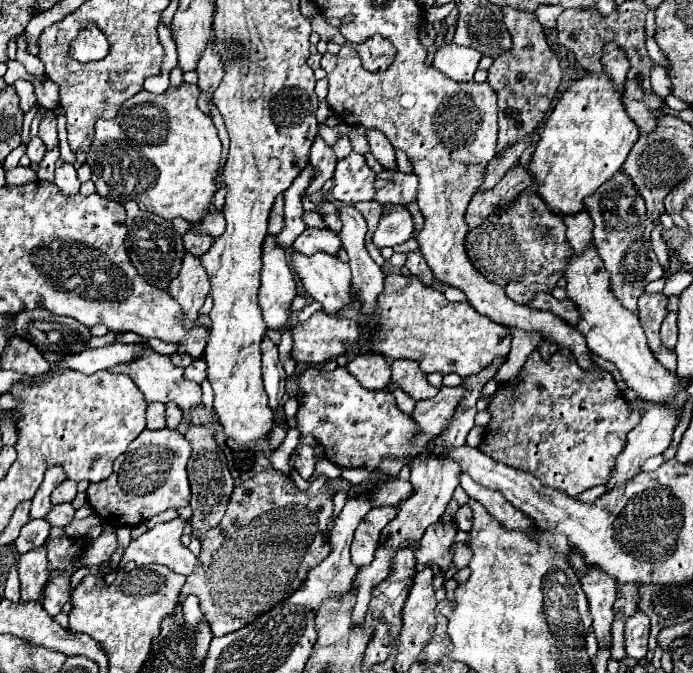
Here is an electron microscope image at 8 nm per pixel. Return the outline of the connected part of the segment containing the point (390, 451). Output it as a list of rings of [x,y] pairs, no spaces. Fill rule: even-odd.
[[[310,366],[302,376],[298,376],[298,392],[302,392],[302,404],[296,414],[298,430],[302,434],[312,434],[318,444],[322,444],[324,456],[340,468],[364,468],[370,464],[370,470],[376,470],[380,458],[404,458],[404,454],[408,454],[408,446],[412,446],[416,440],[416,422],[398,410],[394,396],[388,390],[362,388],[346,368],[338,366],[332,372],[324,372],[316,366]]]

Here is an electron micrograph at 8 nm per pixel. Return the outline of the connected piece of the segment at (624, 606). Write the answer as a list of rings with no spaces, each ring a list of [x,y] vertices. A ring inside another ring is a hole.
[[[618,584],[618,598],[614,602],[614,612],[622,612],[626,618],[630,618],[636,612],[636,606],[640,602],[638,586],[634,584]]]

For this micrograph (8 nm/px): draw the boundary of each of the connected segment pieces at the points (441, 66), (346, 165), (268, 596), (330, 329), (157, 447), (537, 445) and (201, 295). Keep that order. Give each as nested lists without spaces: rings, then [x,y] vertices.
[[[448,42],[438,48],[434,56],[434,66],[456,82],[468,82],[472,80],[480,58],[480,52],[468,46],[458,46],[456,42]]]
[[[350,152],[346,158],[338,160],[334,172],[332,196],[340,202],[362,202],[372,200],[372,182],[376,174],[366,166],[362,154]]]
[[[276,470],[260,472],[238,484],[232,492],[232,502],[228,504],[222,522],[204,534],[194,534],[202,542],[202,552],[194,572],[186,576],[180,590],[180,602],[188,594],[198,596],[200,610],[212,624],[212,632],[216,632],[216,636],[224,636],[248,626],[258,616],[290,598],[304,584],[308,570],[318,566],[332,552],[328,534],[334,526],[334,494],[336,488],[330,484],[328,476],[316,476],[310,480],[308,490],[300,490],[290,474]]]
[[[324,310],[314,312],[306,322],[296,322],[296,326],[290,326],[292,330],[292,358],[294,362],[304,362],[304,364],[322,364],[326,360],[334,360],[340,354],[346,352],[346,348],[342,346],[344,340],[348,342],[356,342],[358,338],[358,326],[352,320],[338,320],[330,314],[326,314]]]
[[[144,430],[114,462],[110,478],[88,486],[88,502],[96,514],[114,528],[138,526],[168,508],[182,508],[190,502],[190,484],[186,476],[188,456],[190,442],[178,430]]]
[[[538,348],[532,350],[520,372],[512,380],[498,384],[496,392],[488,398],[486,410],[492,420],[484,430],[480,450],[494,460],[530,472],[540,482],[544,482],[544,486],[562,490],[568,496],[578,496],[608,482],[616,466],[616,456],[628,442],[628,432],[634,430],[640,422],[640,414],[628,406],[612,374],[596,366],[592,366],[590,370],[580,368],[572,352],[566,348],[552,354],[550,360],[542,360]]]
[[[186,252],[178,278],[172,280],[168,286],[168,294],[182,306],[184,328],[196,322],[198,310],[204,304],[208,292],[210,292],[210,282],[206,270],[200,266],[200,258]]]

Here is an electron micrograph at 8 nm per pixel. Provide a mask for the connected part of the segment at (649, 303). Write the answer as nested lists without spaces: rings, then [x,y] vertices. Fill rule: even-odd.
[[[642,294],[638,300],[638,316],[640,316],[640,324],[646,332],[648,338],[648,346],[652,350],[652,354],[656,356],[656,360],[668,370],[668,372],[676,372],[676,352],[674,350],[666,350],[666,346],[660,340],[660,324],[666,318],[668,310],[666,310],[666,296],[664,294]]]

